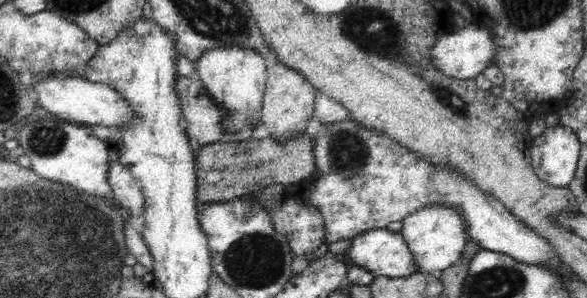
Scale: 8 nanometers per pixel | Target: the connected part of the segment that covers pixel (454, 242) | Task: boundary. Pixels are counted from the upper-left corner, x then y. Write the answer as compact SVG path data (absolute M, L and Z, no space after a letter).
M431 204L418 210L403 219L401 234L407 242L407 249L415 256L417 272L439 275L461 257L464 245L468 242L467 228L462 221L462 209L459 206Z

